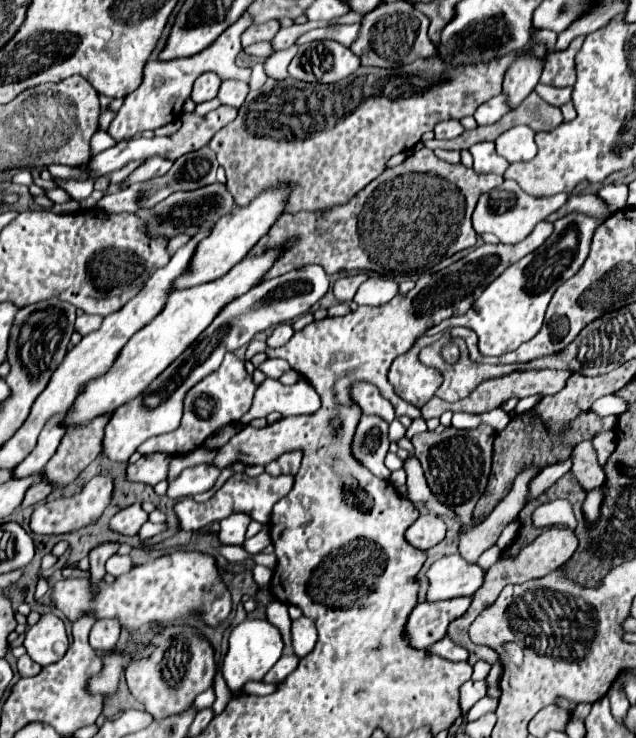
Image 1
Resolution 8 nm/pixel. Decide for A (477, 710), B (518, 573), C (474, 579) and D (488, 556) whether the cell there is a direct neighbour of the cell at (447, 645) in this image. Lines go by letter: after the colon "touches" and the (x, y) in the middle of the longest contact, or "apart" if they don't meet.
A: apart
B: touches (460, 644)
C: apart
D: apart

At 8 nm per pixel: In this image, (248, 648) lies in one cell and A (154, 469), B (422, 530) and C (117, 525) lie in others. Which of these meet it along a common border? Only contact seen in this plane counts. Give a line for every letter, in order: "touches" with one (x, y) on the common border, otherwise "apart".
A: apart
B: apart
C: apart

